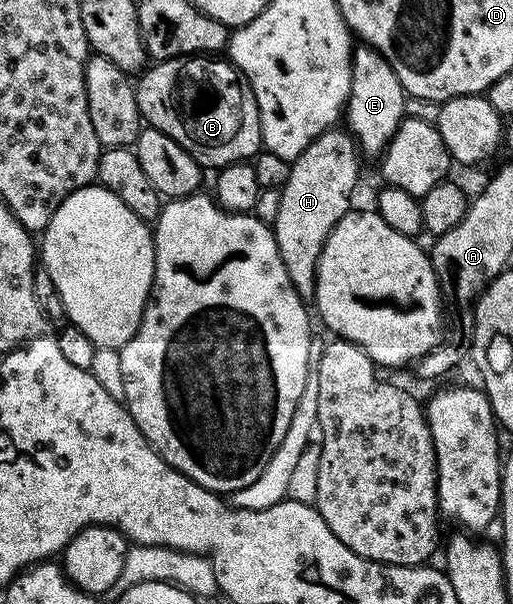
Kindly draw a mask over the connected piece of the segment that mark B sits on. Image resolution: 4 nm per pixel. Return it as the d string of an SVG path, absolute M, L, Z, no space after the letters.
M182 57L180 59L162 59L154 62L148 69L140 72L139 78L135 83L135 90L137 93L137 104L139 105L139 113L141 114L142 120L148 126L159 129L159 133L167 133L171 137L171 141L175 141L189 156L196 162L200 163L202 168L209 169L220 169L231 165L232 163L243 163L252 160L253 154L258 150L262 150L262 139L260 131L260 111L259 105L256 103L255 93L246 83L245 77L239 72L237 67L233 63L226 61L221 57Z

